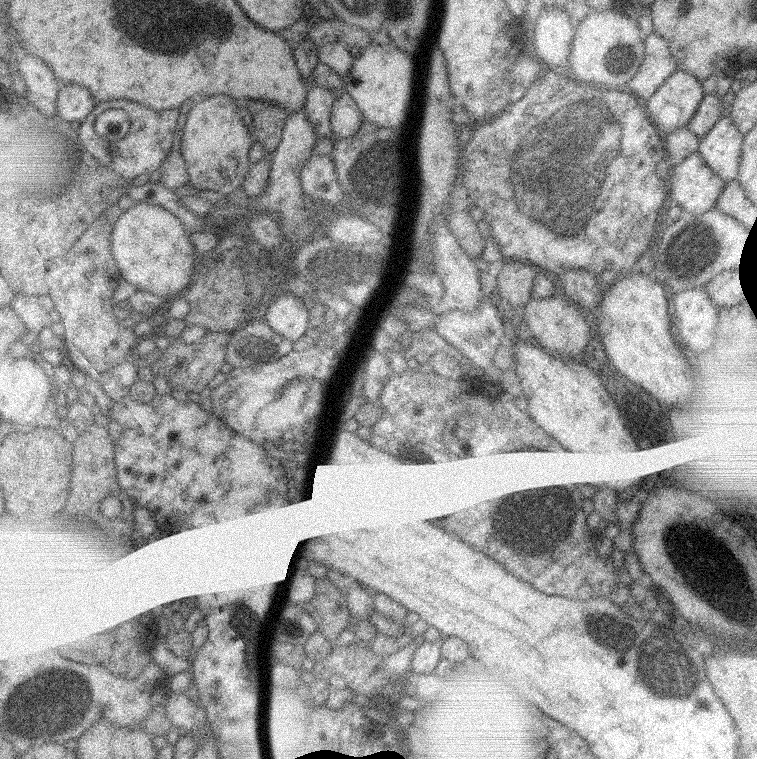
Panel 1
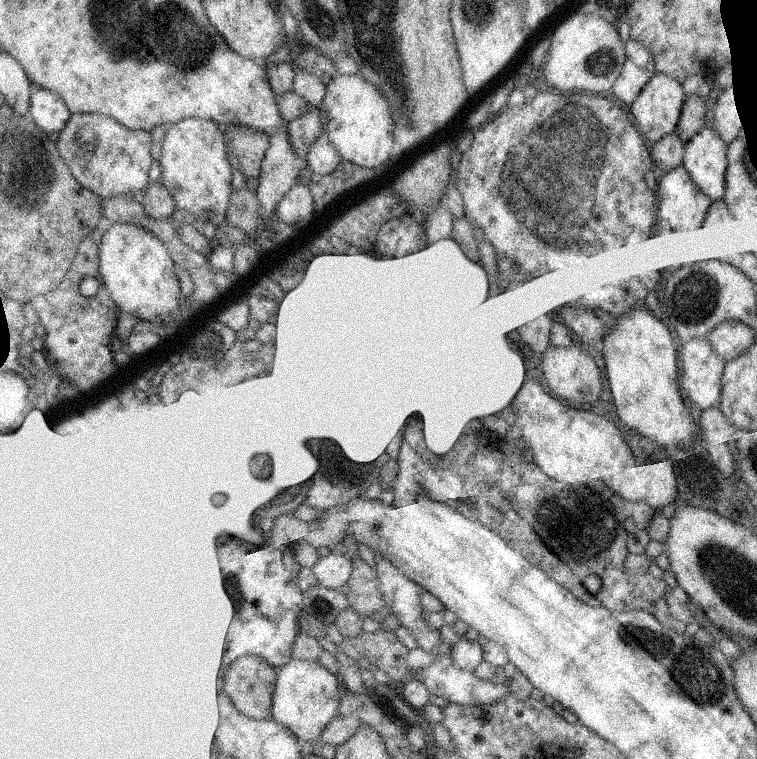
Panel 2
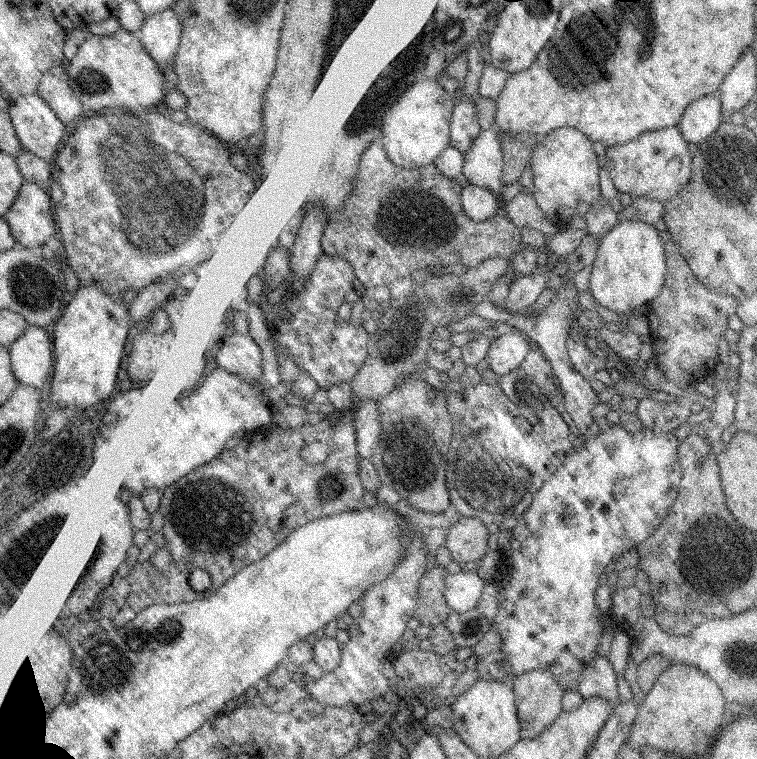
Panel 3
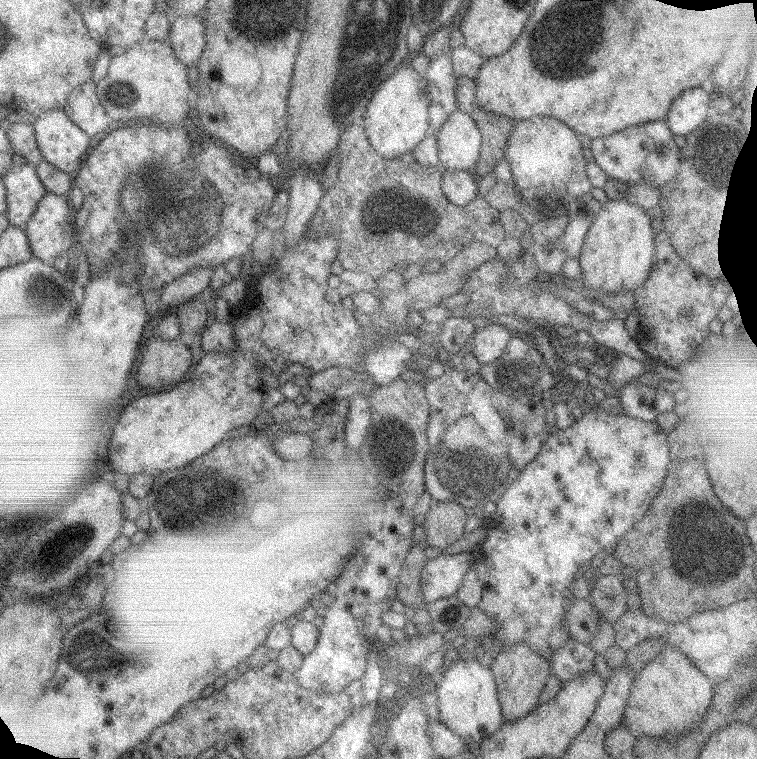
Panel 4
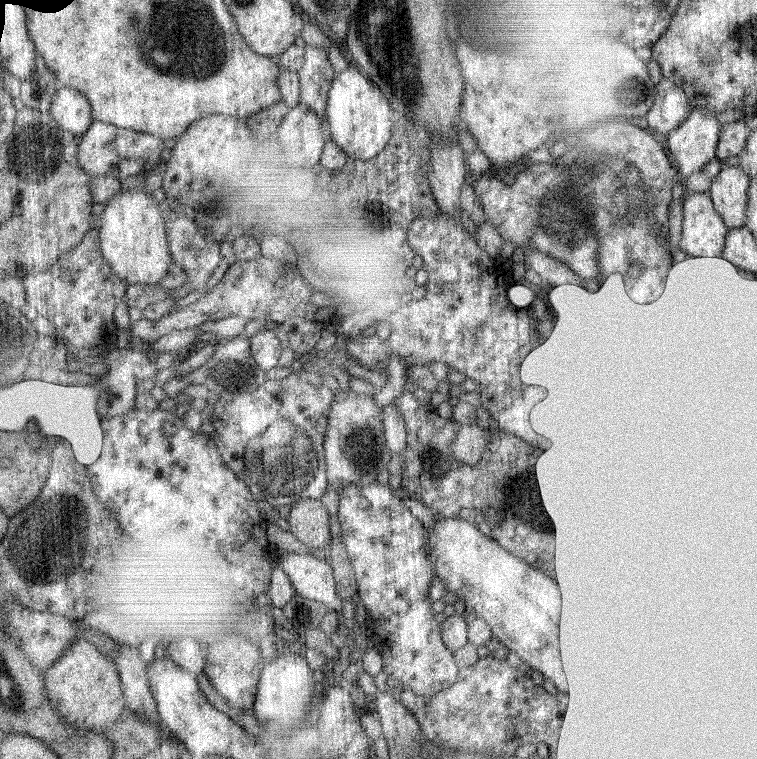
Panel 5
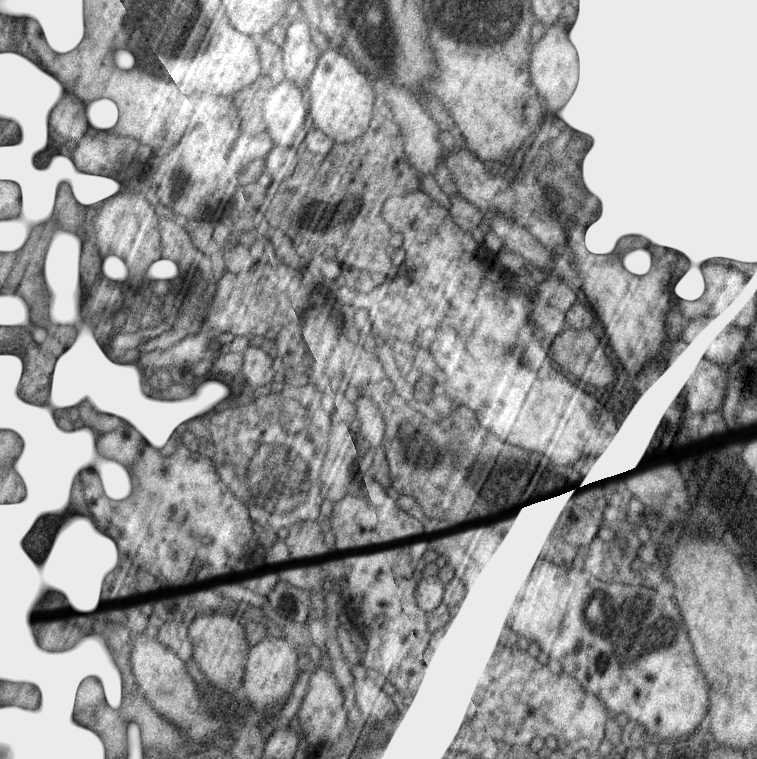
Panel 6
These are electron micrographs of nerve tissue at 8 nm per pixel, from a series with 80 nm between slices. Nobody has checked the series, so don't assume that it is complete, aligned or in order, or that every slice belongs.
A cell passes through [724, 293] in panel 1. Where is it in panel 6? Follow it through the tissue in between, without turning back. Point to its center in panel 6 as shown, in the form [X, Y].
[720, 344]

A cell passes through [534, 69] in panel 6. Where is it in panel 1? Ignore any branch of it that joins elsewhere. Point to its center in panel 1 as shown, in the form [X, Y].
[607, 49]

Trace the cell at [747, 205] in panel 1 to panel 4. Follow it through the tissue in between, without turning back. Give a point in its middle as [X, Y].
[13, 248]

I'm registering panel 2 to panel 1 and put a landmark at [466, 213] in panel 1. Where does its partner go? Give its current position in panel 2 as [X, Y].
[470, 226]

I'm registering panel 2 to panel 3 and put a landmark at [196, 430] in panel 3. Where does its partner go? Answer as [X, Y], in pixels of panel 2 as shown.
[553, 441]

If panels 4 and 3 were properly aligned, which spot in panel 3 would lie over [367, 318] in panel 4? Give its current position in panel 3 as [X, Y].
[386, 330]

